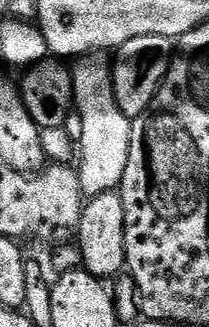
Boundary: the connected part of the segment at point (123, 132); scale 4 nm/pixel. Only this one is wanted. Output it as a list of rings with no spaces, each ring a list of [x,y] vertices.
[[[88,58],[81,59],[80,65],[72,68],[74,82],[75,115],[80,115],[80,140],[78,136],[78,171],[80,189],[85,197],[91,198],[119,189],[122,174],[130,154],[130,134],[132,120],[116,105],[116,95],[112,89],[112,69],[106,63],[91,64]]]

